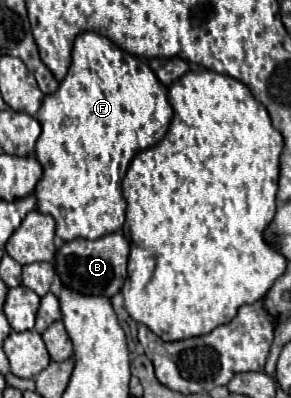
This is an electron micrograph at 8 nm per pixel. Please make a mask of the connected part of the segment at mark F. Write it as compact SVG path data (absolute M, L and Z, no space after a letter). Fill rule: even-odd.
M83 32L75 38L75 44L73 44L73 52L71 52L71 66L69 66L69 72L67 76L59 82L59 88L53 92L53 94L47 94L37 116L35 116L41 124L41 136L35 144L35 158L41 162L43 166L43 176L41 180L37 182L35 186L35 196L37 196L37 210L43 212L43 214L49 214L55 218L55 234L59 238L63 238L65 242L67 240L73 240L73 238L87 238L87 240L97 240L99 236L105 236L105 234L111 234L115 230L119 230L125 222L125 198L121 194L121 180L129 168L129 162L133 160L135 154L139 154L141 150L149 148L149 146L155 146L163 136L165 132L169 130L169 124L173 120L173 108L167 100L167 88L163 84L159 84L157 76L151 72L151 68L141 62L137 56L131 56L127 52L123 52L119 46L115 46L111 40L107 40L105 36L101 34L95 34L95 32Z

